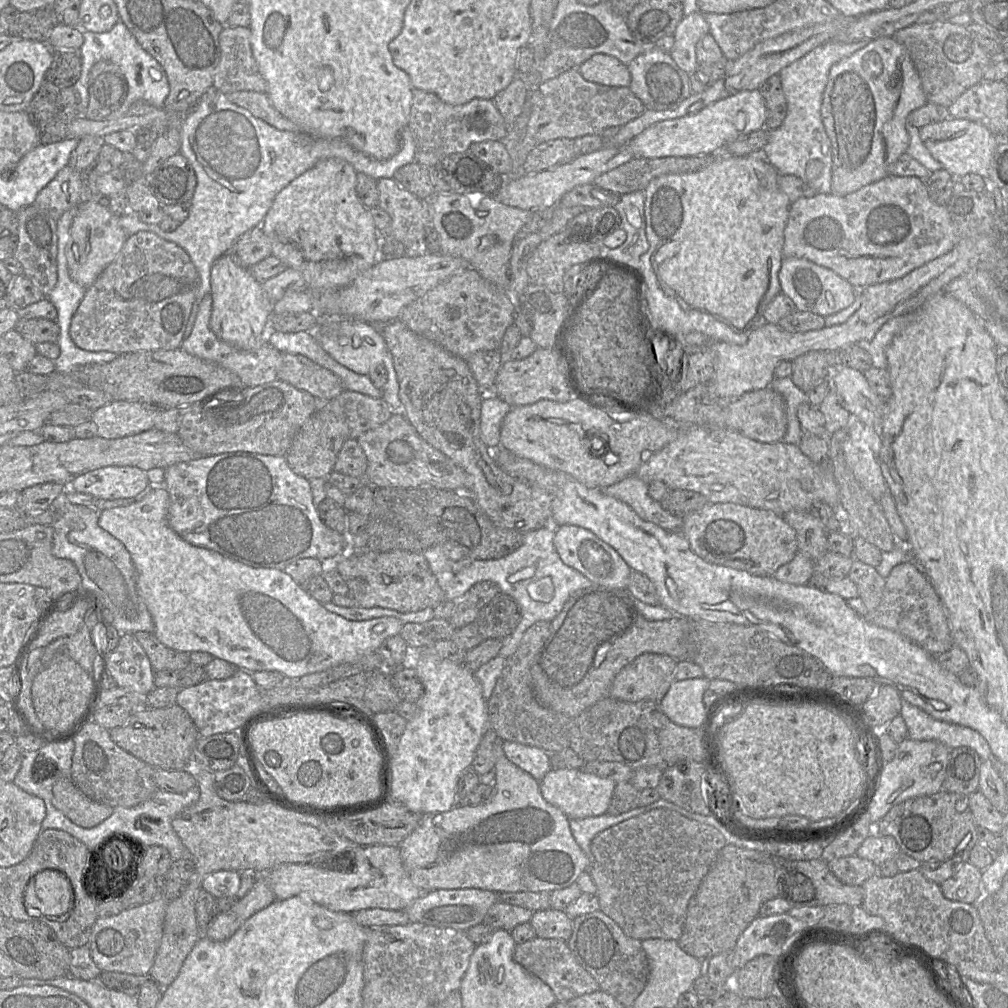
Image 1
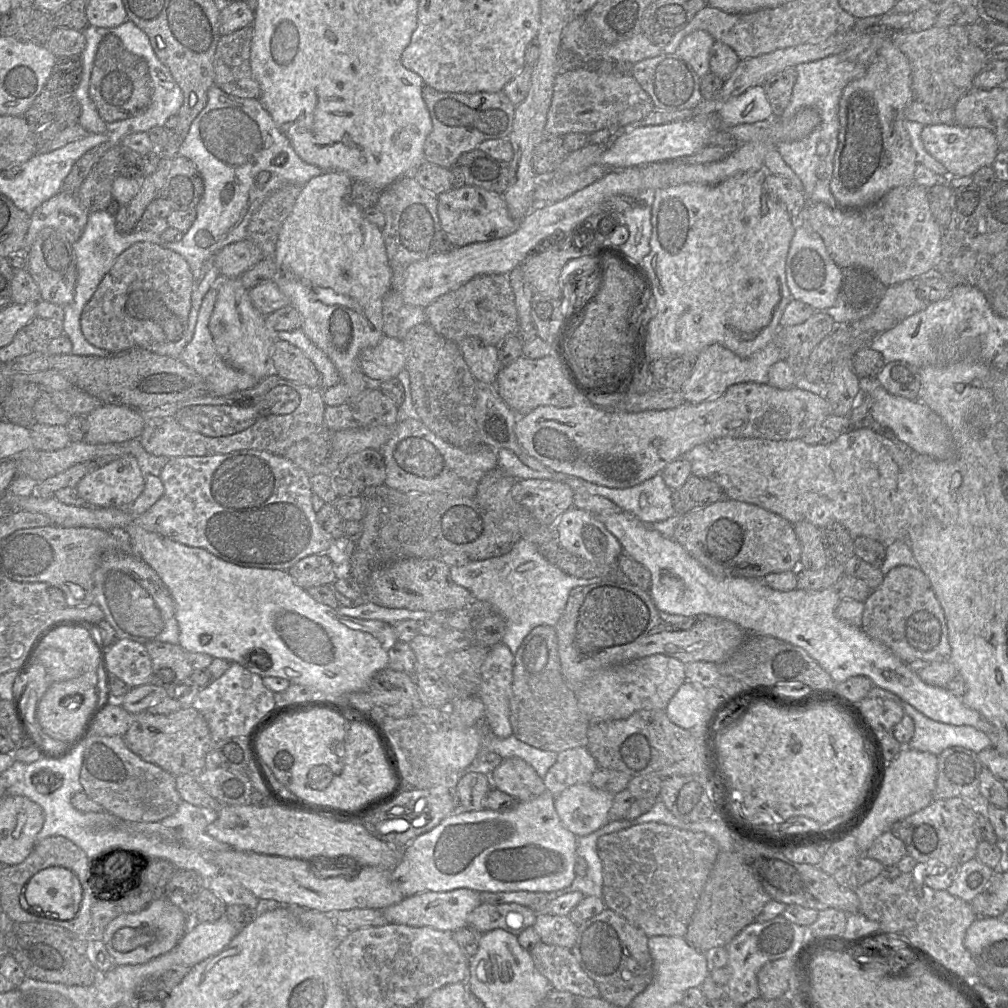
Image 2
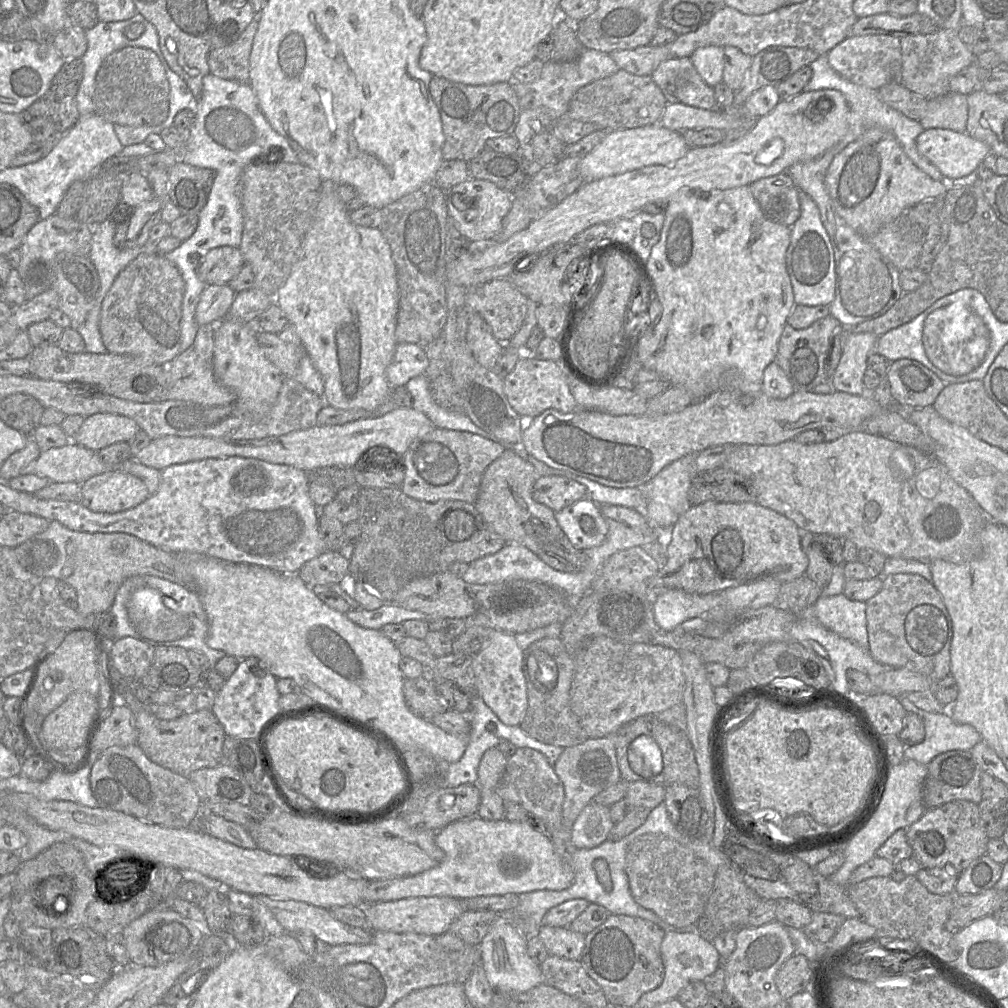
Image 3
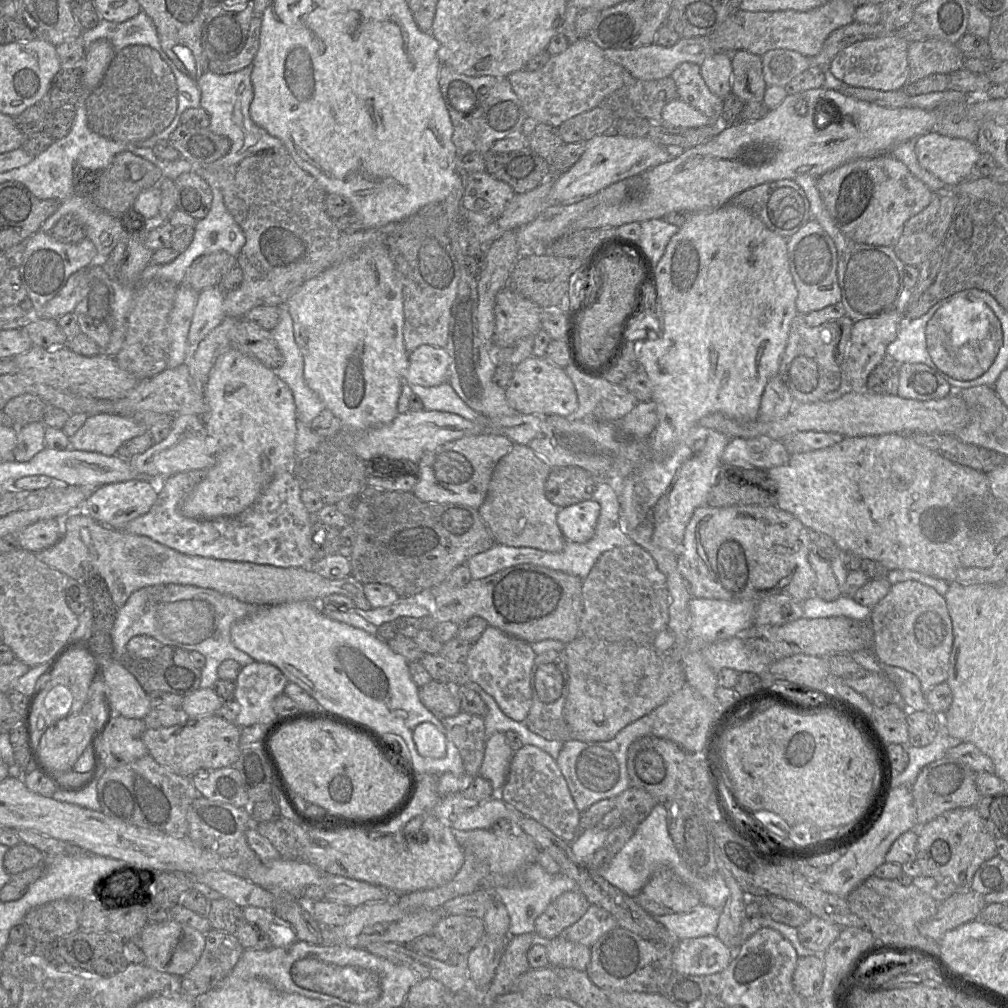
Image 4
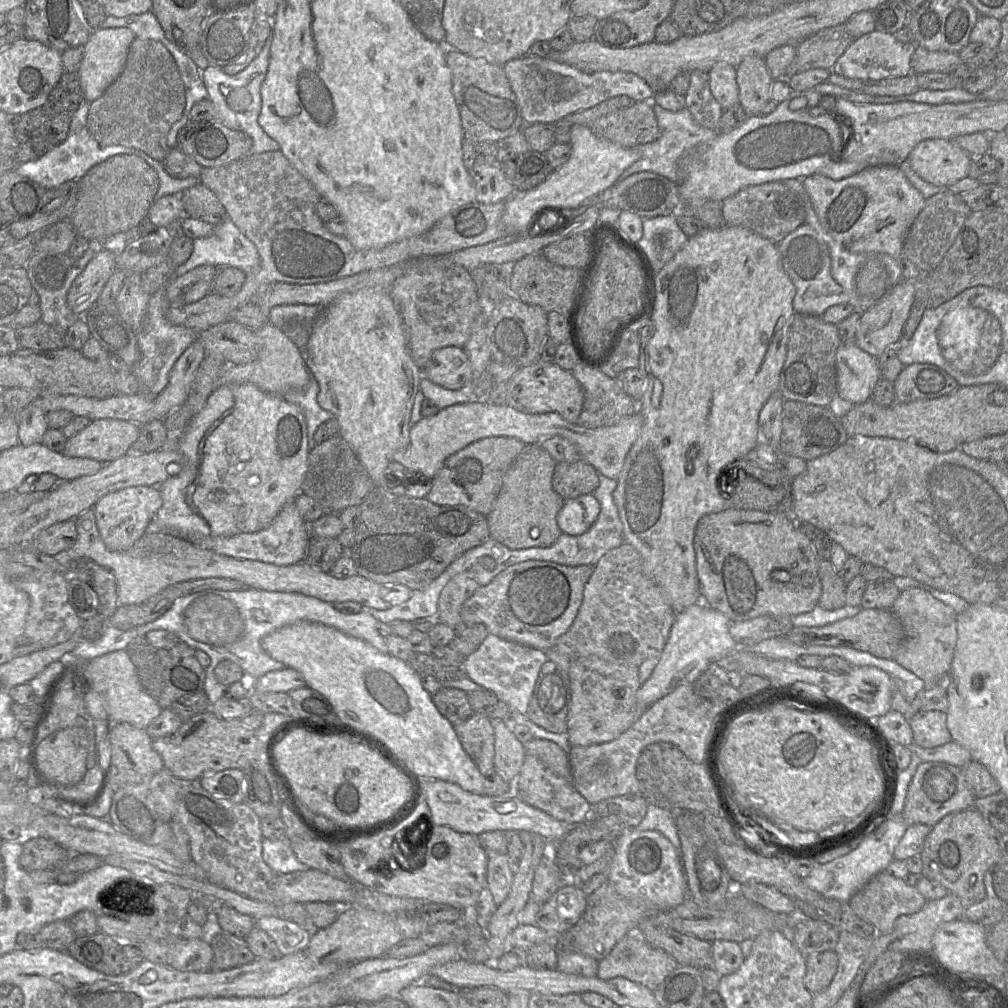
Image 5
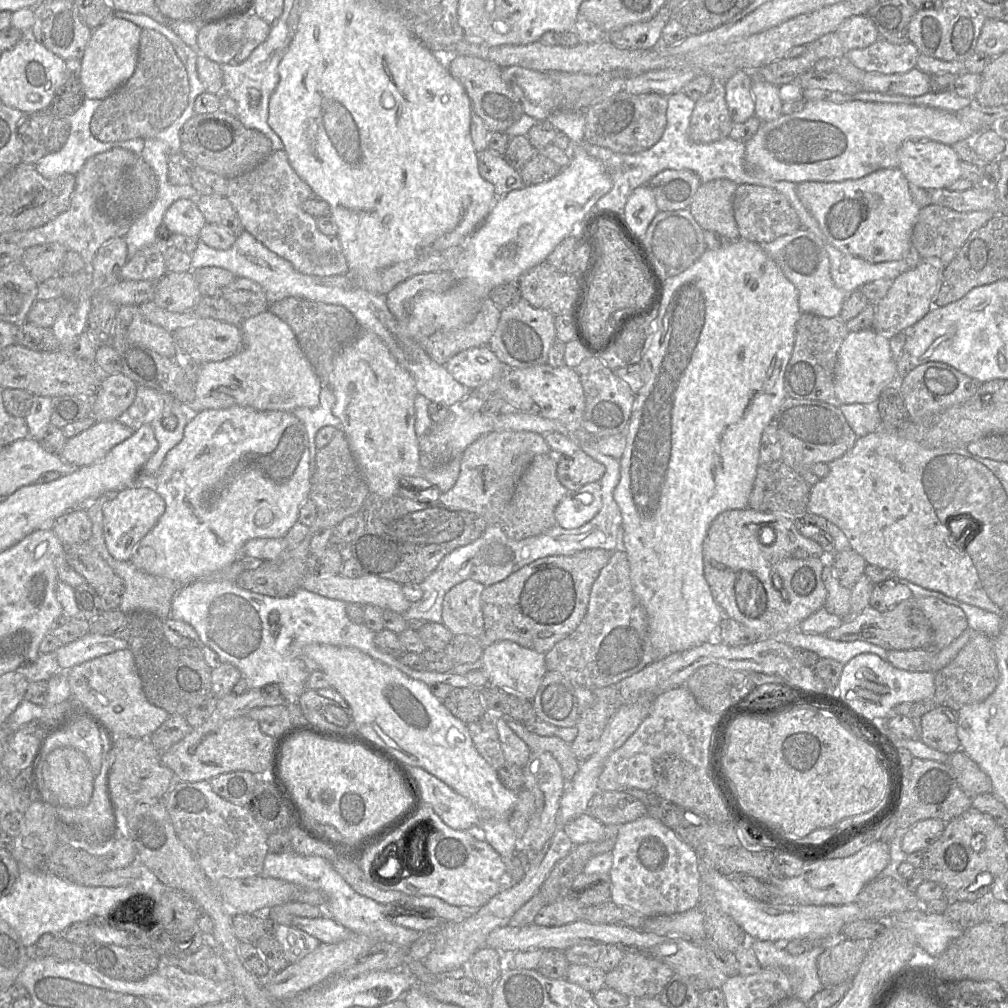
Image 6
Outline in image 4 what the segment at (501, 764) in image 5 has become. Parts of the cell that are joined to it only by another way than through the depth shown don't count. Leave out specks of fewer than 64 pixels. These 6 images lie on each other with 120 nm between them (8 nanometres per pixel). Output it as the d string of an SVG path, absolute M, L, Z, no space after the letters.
M494 733L486 740L479 776L488 780L495 791L500 791L507 780L513 754L505 733Z

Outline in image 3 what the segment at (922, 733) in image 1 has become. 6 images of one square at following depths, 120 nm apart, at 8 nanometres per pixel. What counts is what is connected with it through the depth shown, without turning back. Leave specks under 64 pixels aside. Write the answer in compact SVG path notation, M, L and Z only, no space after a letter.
M906 696L899 698L906 713L921 717L925 727L924 740L914 746L906 746L905 760L915 760L928 765L938 755L953 751L970 751L982 740L980 733L969 724L955 722L948 711L926 712L916 707Z

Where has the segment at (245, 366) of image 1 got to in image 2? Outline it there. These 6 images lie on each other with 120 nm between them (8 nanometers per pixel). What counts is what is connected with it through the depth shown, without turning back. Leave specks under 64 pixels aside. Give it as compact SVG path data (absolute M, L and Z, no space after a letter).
M210 288L201 302L193 337L186 344L185 348L179 356L179 359L186 366L192 369L204 380L208 391L208 395L205 396L226 396L235 392L248 390L256 386L259 382L258 379L251 376L250 374L232 367L218 354L211 332L209 330L209 320L214 309L216 298L216 288Z

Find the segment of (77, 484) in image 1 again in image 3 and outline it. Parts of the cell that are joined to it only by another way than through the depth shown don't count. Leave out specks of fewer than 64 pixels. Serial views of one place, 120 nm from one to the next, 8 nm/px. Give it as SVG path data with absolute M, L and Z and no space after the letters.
M119 469L93 476L81 484L82 504L93 512L116 513L131 509L149 496L146 485Z

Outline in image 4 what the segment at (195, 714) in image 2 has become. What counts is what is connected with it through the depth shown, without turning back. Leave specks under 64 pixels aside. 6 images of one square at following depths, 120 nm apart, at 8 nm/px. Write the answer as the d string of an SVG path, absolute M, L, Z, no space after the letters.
M218 715L188 717L178 725L146 729L143 741L156 762L172 772L191 777L197 771L233 766L241 754L241 728Z

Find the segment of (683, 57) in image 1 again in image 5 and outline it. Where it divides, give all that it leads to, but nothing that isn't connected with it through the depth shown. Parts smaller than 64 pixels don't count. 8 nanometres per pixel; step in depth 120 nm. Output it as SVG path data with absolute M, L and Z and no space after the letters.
M717 63L707 73L710 91L723 109L739 103L736 67L727 63Z

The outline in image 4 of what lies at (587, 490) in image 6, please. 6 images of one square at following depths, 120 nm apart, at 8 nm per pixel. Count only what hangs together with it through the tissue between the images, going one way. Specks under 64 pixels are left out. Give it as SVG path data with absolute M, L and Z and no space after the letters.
M590 499L561 508L557 514L557 524L567 541L585 543L596 529L600 505Z

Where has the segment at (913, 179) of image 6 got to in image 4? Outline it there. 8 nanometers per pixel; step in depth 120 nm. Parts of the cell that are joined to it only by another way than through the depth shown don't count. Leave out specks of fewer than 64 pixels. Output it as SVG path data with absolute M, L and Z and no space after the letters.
M931 131L917 137L915 154L920 165L947 187L969 177L981 152L974 143Z

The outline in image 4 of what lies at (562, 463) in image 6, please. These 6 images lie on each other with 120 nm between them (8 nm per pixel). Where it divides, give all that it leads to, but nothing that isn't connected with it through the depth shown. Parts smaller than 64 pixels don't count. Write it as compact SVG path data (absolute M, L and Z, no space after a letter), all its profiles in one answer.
M577 466L552 468L545 483L546 498L557 507L565 508L592 499L596 478Z

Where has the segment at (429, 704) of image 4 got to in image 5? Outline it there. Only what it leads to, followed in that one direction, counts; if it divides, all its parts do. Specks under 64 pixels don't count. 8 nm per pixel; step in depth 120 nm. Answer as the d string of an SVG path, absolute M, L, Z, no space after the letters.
M442 687L432 696L432 701L452 725L459 725L474 714L468 693L459 689Z

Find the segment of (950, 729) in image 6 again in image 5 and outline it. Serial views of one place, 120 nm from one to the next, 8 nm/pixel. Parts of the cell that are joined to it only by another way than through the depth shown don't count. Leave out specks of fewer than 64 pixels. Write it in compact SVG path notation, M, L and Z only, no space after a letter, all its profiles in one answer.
M919 710L909 720L913 743L922 748L934 748L952 741L947 728L947 714L937 710Z

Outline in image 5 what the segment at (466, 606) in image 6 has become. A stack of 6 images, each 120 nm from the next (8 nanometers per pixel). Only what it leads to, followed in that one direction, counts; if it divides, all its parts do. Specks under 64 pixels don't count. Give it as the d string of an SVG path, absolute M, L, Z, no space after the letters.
M464 575L453 577L442 589L438 600L437 621L456 630L463 627L461 609L480 585Z

